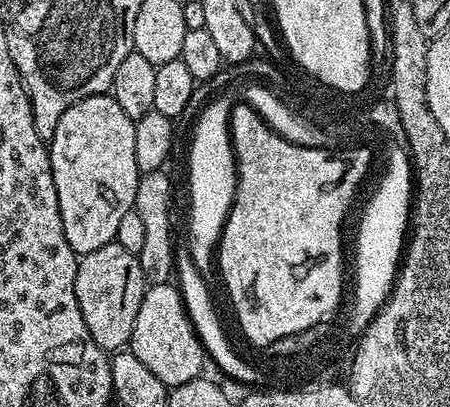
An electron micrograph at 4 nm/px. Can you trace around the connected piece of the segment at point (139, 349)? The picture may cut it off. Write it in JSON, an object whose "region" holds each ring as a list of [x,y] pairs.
{"region":[[[173,283],[152,284],[147,287],[140,302],[140,310],[136,313],[136,326],[132,326],[132,338],[128,350],[136,354],[136,358],[140,358],[140,362],[144,362],[144,366],[148,366],[148,370],[152,370],[152,374],[156,374],[156,378],[160,378],[160,382],[164,382],[171,390],[179,388],[184,382],[199,379],[203,375],[202,367],[208,364],[208,357],[190,323],[182,293]]]}

